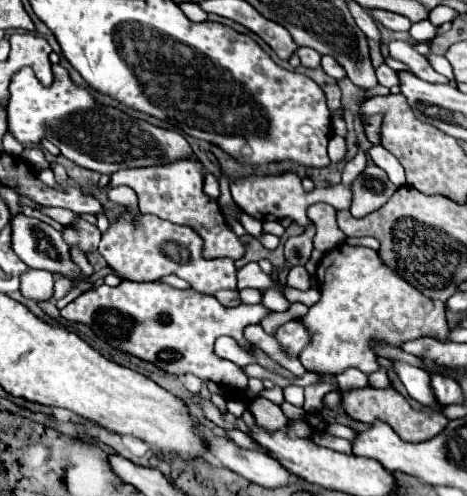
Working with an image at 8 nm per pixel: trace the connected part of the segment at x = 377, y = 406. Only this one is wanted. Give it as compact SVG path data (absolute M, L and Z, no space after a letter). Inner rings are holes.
M364 387L364 389L352 389L348 393L342 393L342 405L346 409L346 413L350 417L354 417L356 421L362 423L376 423L382 421L386 425L390 425L396 435L404 441L428 441L432 437L436 437L448 423L448 419L440 413L420 413L416 409L412 409L406 401L404 395L400 395L396 389L374 389L374 387Z

